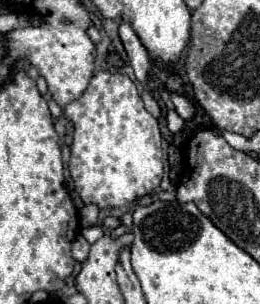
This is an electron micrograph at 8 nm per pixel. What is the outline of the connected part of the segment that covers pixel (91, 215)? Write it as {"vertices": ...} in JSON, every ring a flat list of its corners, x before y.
{"vertices":[[85,205,80,211,81,225,84,227,94,225,98,222,99,209,96,205]]}

